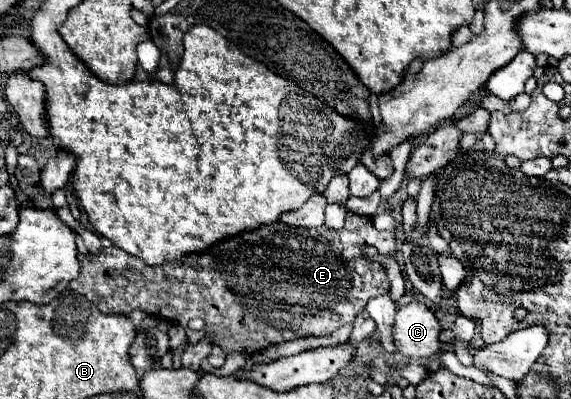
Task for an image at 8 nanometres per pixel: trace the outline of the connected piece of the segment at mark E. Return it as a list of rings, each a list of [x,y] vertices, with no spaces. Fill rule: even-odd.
[[[348,211],[344,227],[338,231],[328,229],[326,225],[316,229],[294,229],[276,221],[260,225],[256,231],[242,231],[240,235],[218,241],[200,253],[184,255],[182,261],[162,263],[160,267],[148,267],[142,259],[136,259],[112,245],[102,249],[98,255],[80,255],[80,277],[70,283],[70,289],[96,303],[102,313],[124,311],[124,315],[128,315],[134,309],[142,309],[150,315],[180,323],[186,329],[190,343],[210,339],[212,345],[218,345],[226,355],[254,355],[270,345],[302,337],[332,335],[338,327],[352,323],[356,315],[366,309],[372,297],[388,293],[390,281],[384,267],[378,261],[368,261],[364,257],[366,245],[374,245],[382,255],[394,255],[396,251],[396,239],[390,231],[378,231],[370,217],[352,211]],[[196,317],[204,321],[200,331],[192,331],[188,327],[188,321]]]

